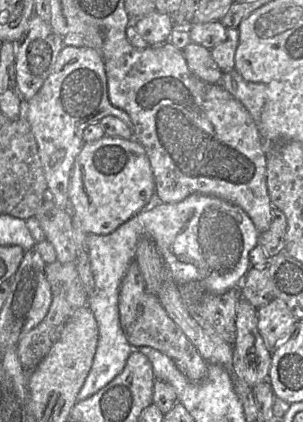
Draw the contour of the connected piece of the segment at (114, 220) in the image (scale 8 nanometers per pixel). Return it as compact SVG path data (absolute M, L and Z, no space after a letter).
M104 137L84 142L69 182L69 211L87 234L108 235L142 211L155 194L155 181L143 146L134 138Z

